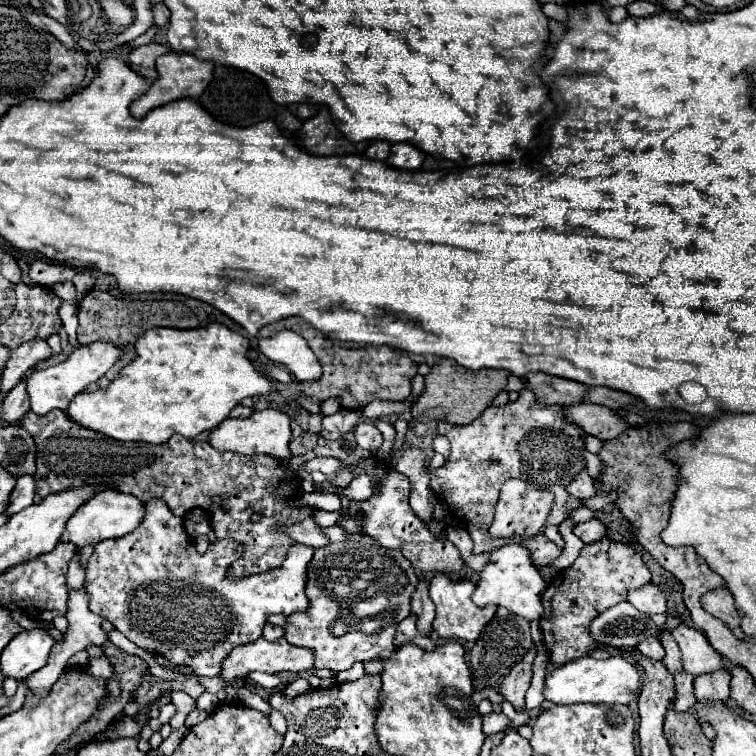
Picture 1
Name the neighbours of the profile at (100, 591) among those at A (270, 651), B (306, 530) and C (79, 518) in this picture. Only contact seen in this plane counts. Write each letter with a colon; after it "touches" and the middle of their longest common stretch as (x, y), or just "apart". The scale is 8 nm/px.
A: touches (233, 649)
B: touches (306, 544)
C: touches (126, 533)

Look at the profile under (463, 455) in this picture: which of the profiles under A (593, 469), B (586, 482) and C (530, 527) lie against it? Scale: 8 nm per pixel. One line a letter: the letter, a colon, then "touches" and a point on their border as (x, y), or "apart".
A: touches (584, 459)
B: touches (571, 481)
C: touches (531, 485)

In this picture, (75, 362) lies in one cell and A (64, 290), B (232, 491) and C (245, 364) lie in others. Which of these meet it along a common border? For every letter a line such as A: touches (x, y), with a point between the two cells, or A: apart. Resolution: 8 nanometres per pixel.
A: touches (69, 302)
B: touches (47, 412)
C: touches (72, 399)

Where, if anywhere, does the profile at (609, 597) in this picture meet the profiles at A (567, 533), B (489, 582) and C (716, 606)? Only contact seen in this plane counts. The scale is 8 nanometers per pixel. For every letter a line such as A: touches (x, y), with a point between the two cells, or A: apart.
A: touches (574, 559)
B: touches (542, 603)
C: apart

